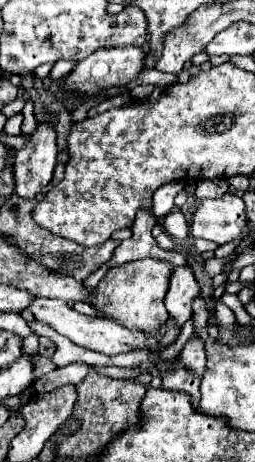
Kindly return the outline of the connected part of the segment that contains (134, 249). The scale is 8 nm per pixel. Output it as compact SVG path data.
M151 210L139 212L137 220L133 224L133 236L125 242L121 242L117 246L117 250L113 252L113 258L109 262L105 262L103 266L96 272L91 274L85 281L85 287L93 290L99 282L105 277L107 269L127 264L127 262L135 262L141 258L161 258L161 260L169 260L175 266L187 265L187 259L179 252L169 252L169 250L161 250L155 242L155 238L151 236L151 228L157 224L155 216L151 214Z

